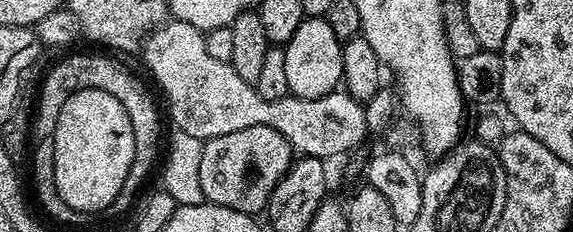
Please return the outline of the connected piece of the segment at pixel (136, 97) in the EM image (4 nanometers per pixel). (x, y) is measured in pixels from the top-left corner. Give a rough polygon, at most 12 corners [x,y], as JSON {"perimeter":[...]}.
{"perimeter":[[72,54],[39,83],[42,108],[79,90],[110,92],[134,128],[126,178],[136,198],[157,165],[161,107],[104,54]]}

